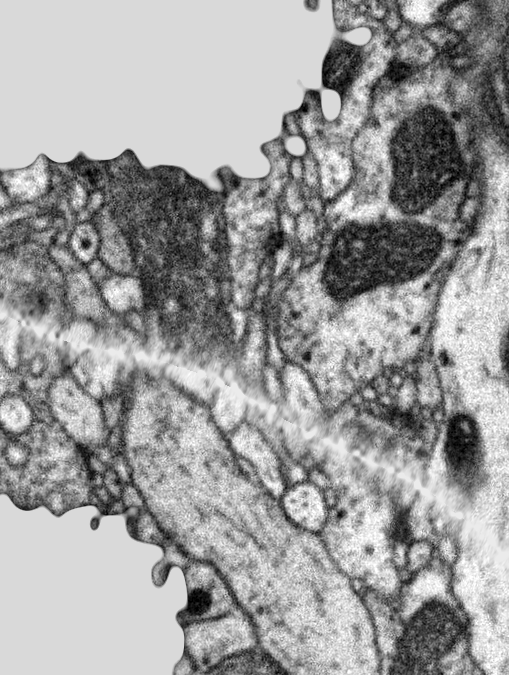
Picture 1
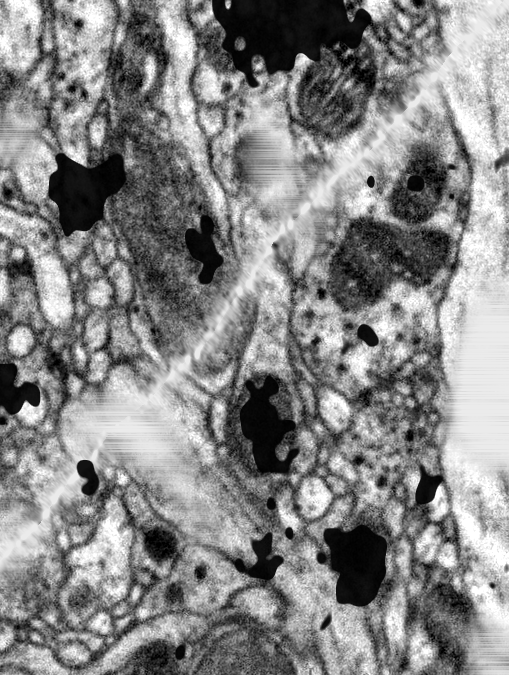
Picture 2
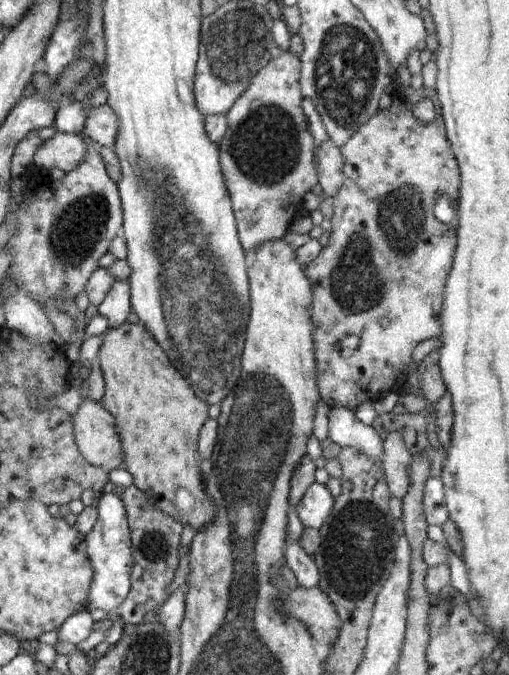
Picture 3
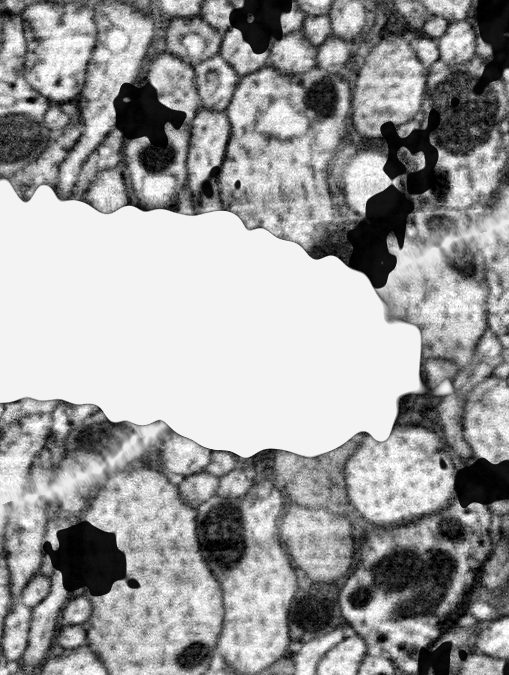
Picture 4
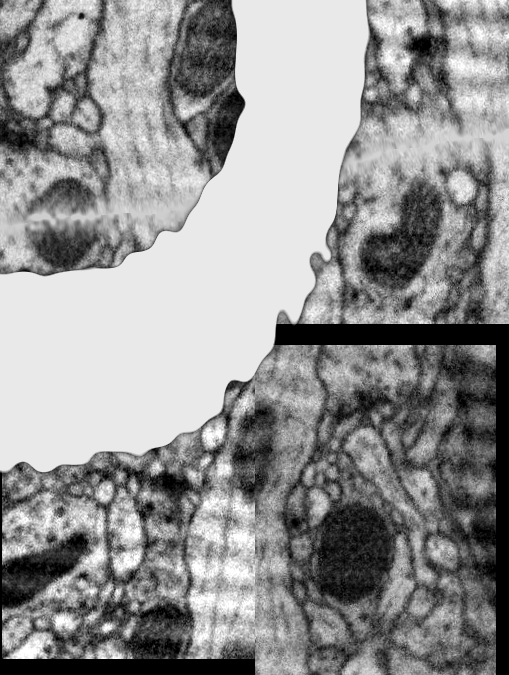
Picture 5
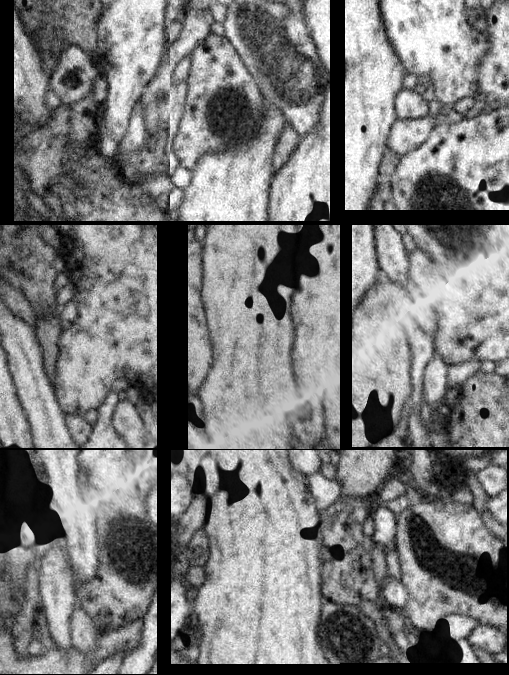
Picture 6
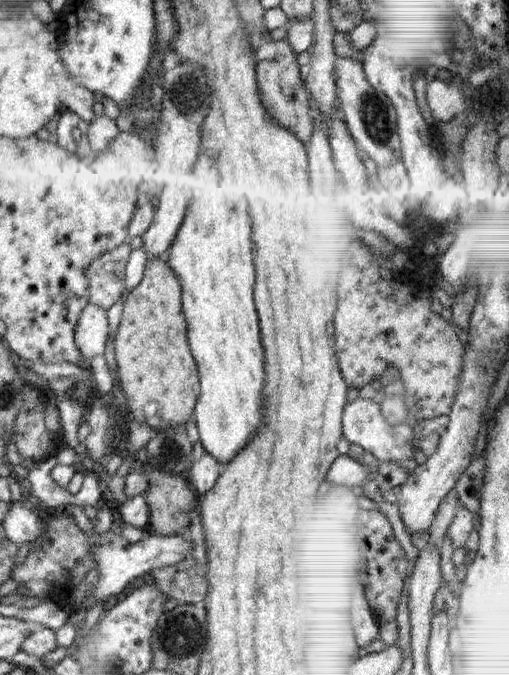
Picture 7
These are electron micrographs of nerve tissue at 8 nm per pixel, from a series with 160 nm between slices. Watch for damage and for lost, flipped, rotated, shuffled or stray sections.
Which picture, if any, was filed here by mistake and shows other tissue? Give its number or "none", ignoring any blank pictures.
4

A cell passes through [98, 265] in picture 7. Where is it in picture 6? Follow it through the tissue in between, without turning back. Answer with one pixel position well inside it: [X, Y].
[425, 275]

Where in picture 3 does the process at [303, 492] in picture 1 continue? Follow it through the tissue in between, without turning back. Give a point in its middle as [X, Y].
[317, 507]

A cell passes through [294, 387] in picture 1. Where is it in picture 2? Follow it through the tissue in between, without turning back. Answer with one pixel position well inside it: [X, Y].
[338, 413]

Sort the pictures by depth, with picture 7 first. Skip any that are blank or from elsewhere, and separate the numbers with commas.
7, 6, 5, 3, 2, 1

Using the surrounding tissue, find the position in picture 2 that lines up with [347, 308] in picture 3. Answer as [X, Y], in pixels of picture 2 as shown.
[353, 302]

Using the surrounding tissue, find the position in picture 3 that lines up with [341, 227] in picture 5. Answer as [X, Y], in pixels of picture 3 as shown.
[325, 243]

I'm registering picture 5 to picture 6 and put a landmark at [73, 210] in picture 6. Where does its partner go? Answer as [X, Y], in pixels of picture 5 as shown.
[471, 203]

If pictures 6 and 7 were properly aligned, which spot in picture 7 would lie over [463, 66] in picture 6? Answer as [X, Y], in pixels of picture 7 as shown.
[47, 85]

